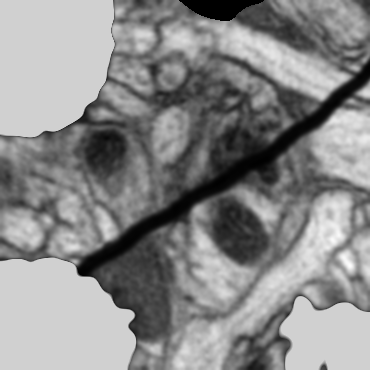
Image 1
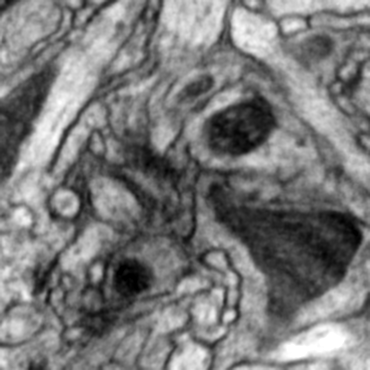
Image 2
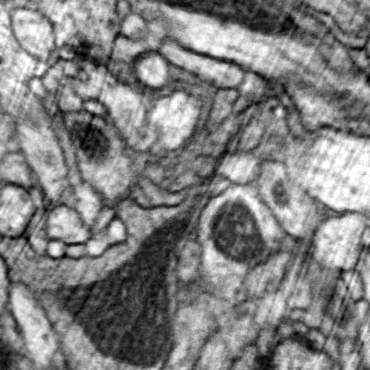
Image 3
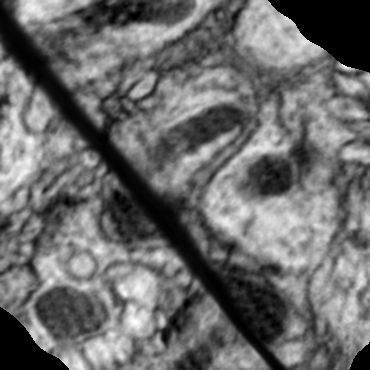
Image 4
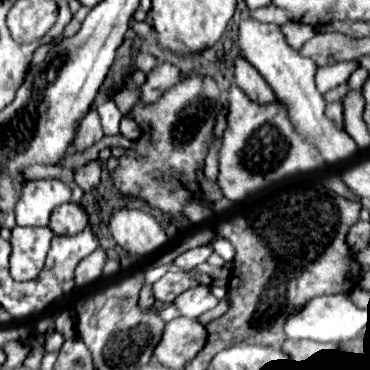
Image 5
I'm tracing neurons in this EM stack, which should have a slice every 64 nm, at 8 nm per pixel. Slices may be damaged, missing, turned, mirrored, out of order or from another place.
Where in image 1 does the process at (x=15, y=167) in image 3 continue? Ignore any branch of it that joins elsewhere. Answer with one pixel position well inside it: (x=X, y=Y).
(x=34, y=192)

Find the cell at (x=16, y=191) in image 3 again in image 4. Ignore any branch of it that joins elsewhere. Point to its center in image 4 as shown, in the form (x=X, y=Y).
(x=113, y=350)

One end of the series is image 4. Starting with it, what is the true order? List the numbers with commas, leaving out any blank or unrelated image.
4, 5, 1, 2, 3

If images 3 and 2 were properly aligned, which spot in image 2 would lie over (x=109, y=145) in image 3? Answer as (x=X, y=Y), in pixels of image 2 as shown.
(x=131, y=262)

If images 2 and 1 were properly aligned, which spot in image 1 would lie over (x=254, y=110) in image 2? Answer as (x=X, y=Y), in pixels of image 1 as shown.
(x=253, y=240)

